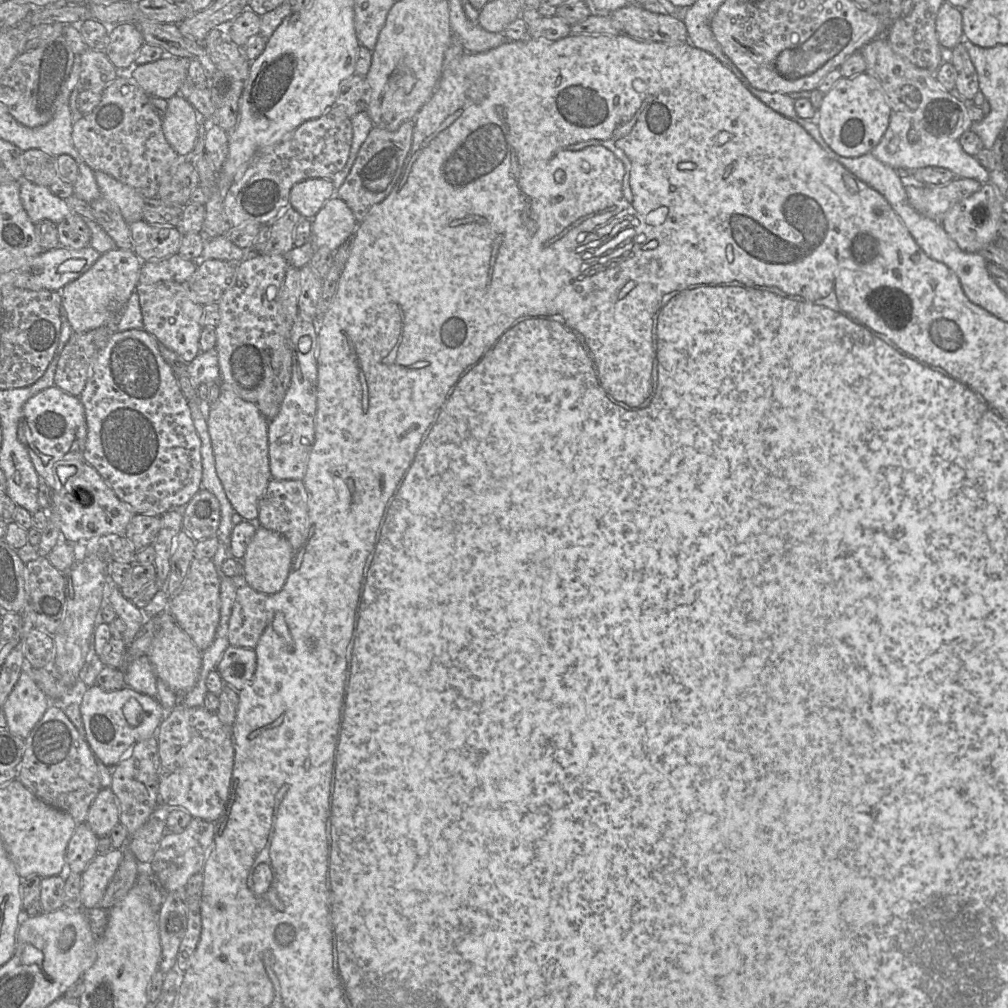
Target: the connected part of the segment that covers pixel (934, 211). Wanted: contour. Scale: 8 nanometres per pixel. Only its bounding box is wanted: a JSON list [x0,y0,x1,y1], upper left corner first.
[906,178,982,221]

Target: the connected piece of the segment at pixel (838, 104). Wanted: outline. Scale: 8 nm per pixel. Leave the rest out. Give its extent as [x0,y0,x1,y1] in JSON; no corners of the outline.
[816,72,892,157]

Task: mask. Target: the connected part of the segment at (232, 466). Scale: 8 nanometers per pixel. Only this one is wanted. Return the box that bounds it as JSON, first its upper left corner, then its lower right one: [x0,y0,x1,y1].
[207,385,272,523]

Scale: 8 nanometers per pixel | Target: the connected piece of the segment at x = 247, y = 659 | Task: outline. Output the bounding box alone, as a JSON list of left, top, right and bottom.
[217,646,256,692]

